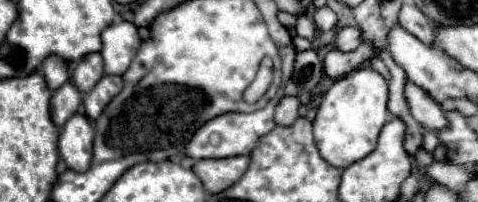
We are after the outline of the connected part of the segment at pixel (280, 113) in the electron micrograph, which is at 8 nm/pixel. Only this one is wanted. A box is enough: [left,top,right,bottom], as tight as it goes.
[275,96,299,126]

